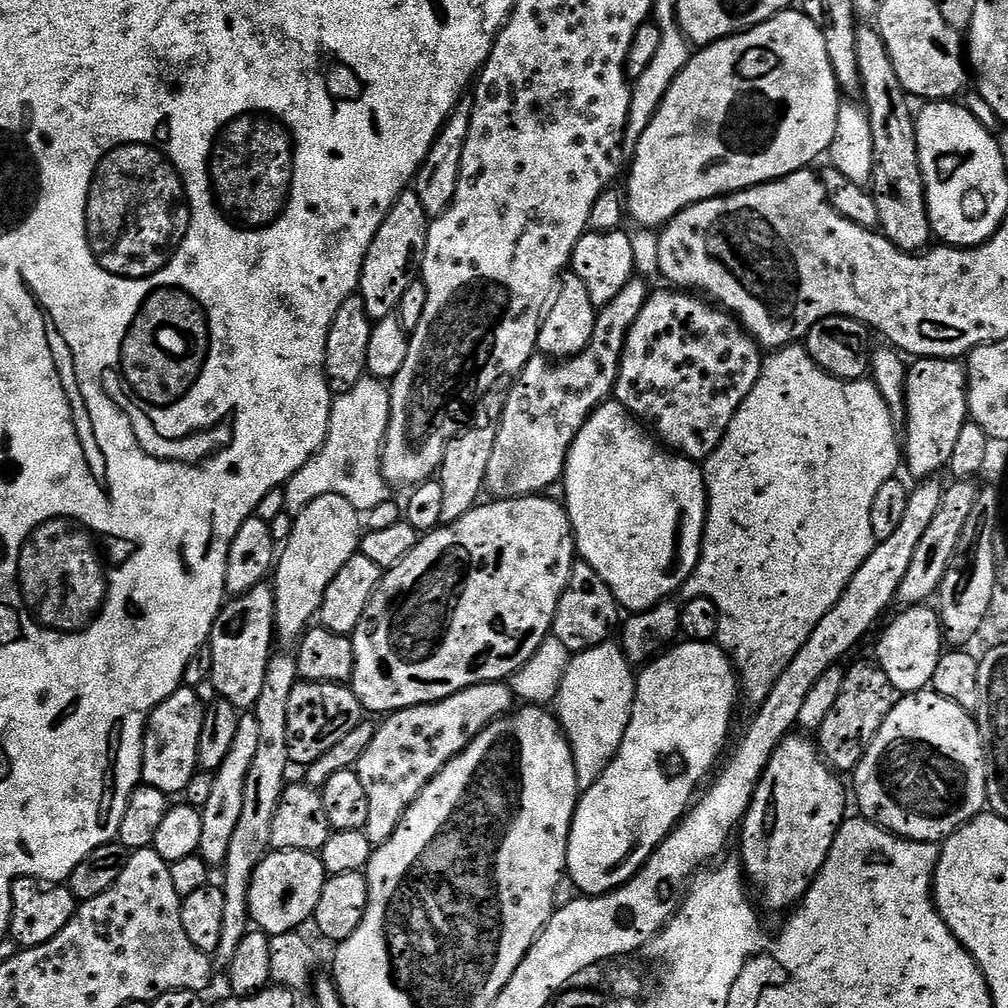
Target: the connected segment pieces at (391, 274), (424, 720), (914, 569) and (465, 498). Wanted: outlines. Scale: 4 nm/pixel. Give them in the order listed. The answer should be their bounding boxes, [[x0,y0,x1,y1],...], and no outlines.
[[358,190,430,322],[355,682,514,846],[895,480,977,605],[438,390,505,525]]

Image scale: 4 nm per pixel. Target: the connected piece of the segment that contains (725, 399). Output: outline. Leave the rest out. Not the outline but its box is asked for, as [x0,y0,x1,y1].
[614,286,764,462]

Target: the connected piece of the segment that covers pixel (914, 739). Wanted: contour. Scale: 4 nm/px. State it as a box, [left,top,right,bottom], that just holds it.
[854,690,989,842]

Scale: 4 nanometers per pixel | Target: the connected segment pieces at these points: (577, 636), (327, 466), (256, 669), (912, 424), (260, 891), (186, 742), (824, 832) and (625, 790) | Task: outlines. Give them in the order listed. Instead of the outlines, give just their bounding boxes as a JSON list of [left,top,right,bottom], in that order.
[[551,562,621,654],[284,378,392,514],[210,583,276,710],[902,358,969,478],[248,851,325,937],[143,686,206,794],[738,734,850,912],[566,640,738,897]]

